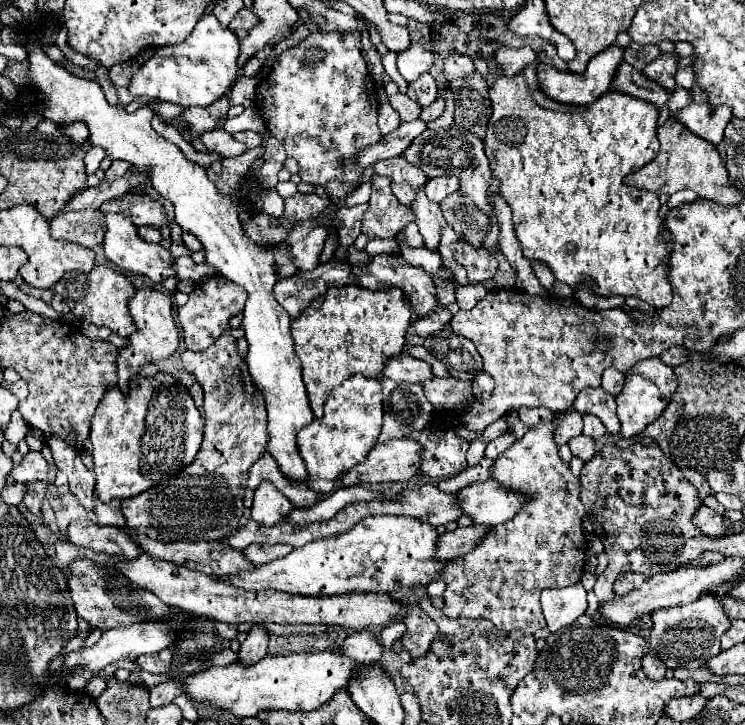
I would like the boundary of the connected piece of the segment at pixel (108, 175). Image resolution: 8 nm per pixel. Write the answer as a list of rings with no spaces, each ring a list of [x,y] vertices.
[[[113,161],[113,165],[105,171],[105,181],[113,181],[119,179],[121,175],[125,175],[133,165],[125,165],[125,161]]]

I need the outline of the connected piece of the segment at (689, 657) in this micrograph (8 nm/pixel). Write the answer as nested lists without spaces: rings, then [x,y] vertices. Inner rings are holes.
[[[713,593],[703,595],[695,603],[689,605],[677,605],[671,609],[657,609],[651,613],[653,627],[651,627],[651,639],[649,649],[661,661],[671,667],[685,667],[685,669],[699,669],[705,665],[707,659],[721,653],[719,639],[729,629],[729,619],[721,609],[721,603],[713,597]]]

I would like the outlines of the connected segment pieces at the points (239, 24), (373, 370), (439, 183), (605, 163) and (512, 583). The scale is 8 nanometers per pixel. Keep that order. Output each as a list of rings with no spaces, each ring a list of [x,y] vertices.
[[[243,7],[243,9],[235,15],[235,19],[229,23],[229,29],[231,29],[231,31],[237,31],[237,29],[253,29],[257,21],[259,21],[259,19],[255,17],[255,13],[253,13],[251,9]]]
[[[345,285],[345,287],[329,287],[327,293],[317,303],[311,303],[301,313],[301,317],[291,323],[295,353],[303,363],[303,383],[307,387],[311,411],[317,419],[323,415],[323,403],[327,395],[337,385],[341,385],[343,379],[349,379],[351,375],[357,373],[375,379],[381,375],[381,369],[385,369],[385,361],[389,361],[389,357],[403,353],[409,317],[411,311],[405,307],[403,291],[399,287],[391,287],[387,291],[371,291],[357,285]]]
[[[433,177],[425,185],[425,195],[431,201],[441,203],[449,193],[459,189],[459,179],[457,177]]]
[[[539,61],[515,77],[497,77],[497,81],[489,87],[489,97],[493,101],[493,115],[491,115],[491,121],[487,127],[487,135],[483,139],[485,153],[491,161],[493,177],[499,179],[499,193],[513,209],[513,225],[515,225],[515,233],[517,233],[517,239],[521,243],[523,255],[527,259],[537,259],[537,261],[547,263],[549,269],[555,273],[557,281],[567,283],[571,287],[575,287],[581,281],[589,281],[593,291],[599,295],[635,295],[655,309],[667,307],[671,303],[671,291],[673,291],[669,285],[669,277],[667,277],[667,271],[669,271],[667,263],[669,263],[669,253],[671,253],[673,245],[671,245],[671,241],[667,241],[663,237],[665,225],[663,225],[663,219],[659,217],[659,199],[655,193],[639,191],[639,189],[627,187],[623,183],[625,175],[639,171],[643,165],[647,165],[649,161],[653,161],[657,157],[657,151],[659,151],[659,141],[657,141],[659,109],[655,105],[649,105],[647,101],[637,101],[637,97],[625,97],[625,93],[617,93],[615,89],[607,91],[605,95],[601,95],[591,105],[565,105],[565,103],[553,101],[551,97],[547,97],[539,89],[537,67],[539,67]]]
[[[547,421],[531,427],[523,439],[515,441],[515,445],[511,445],[505,453],[497,457],[497,461],[491,467],[491,479],[503,485],[503,489],[521,493],[525,497],[525,503],[511,521],[491,527],[473,547],[473,551],[445,563],[445,569],[441,571],[441,581],[447,583],[447,589],[443,593],[443,613],[453,619],[489,619],[501,631],[519,629],[523,633],[533,635],[537,629],[545,627],[545,617],[541,613],[539,603],[541,591],[575,585],[581,581],[583,575],[587,539],[583,533],[585,509],[579,501],[579,477],[575,477],[569,465],[559,459],[557,445],[553,441],[553,423]]]

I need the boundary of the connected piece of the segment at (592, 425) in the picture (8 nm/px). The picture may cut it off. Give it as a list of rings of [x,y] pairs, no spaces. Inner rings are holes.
[[[583,415],[583,423],[585,423],[585,427],[583,427],[583,435],[587,435],[587,437],[593,437],[595,441],[597,439],[601,439],[603,435],[605,435],[605,425],[599,421],[599,417],[595,417],[595,415]]]

